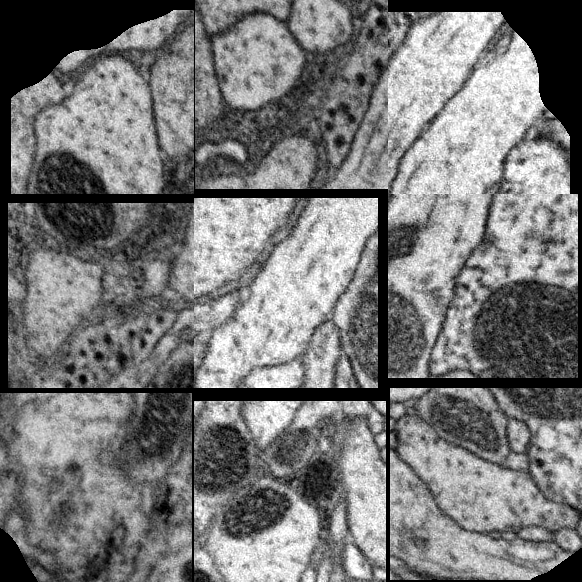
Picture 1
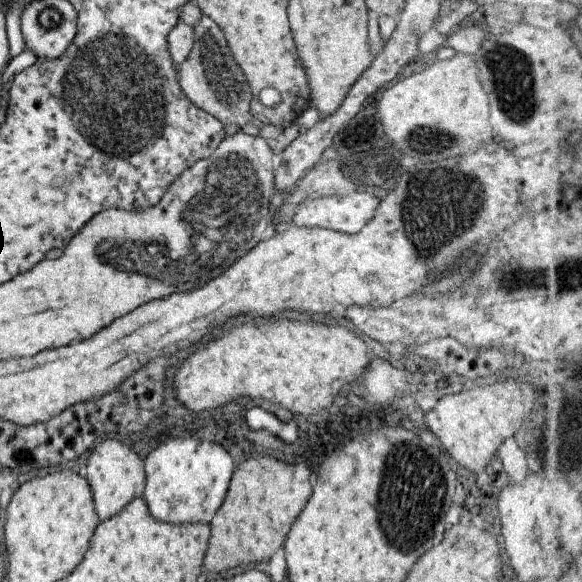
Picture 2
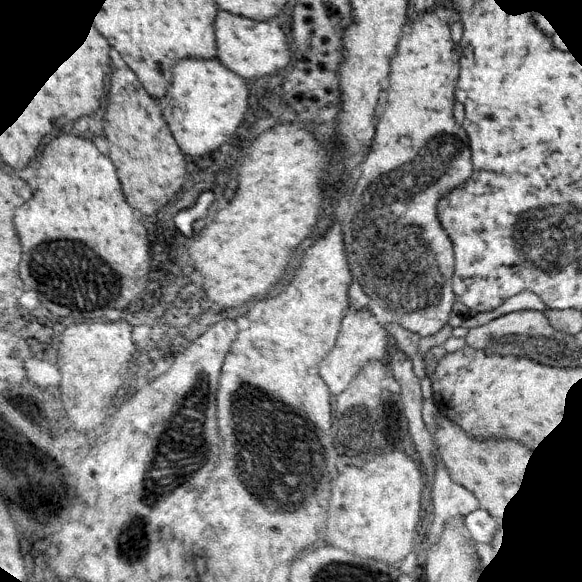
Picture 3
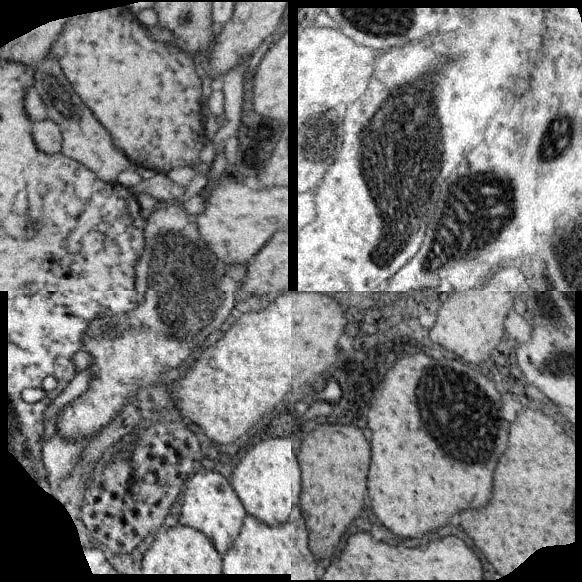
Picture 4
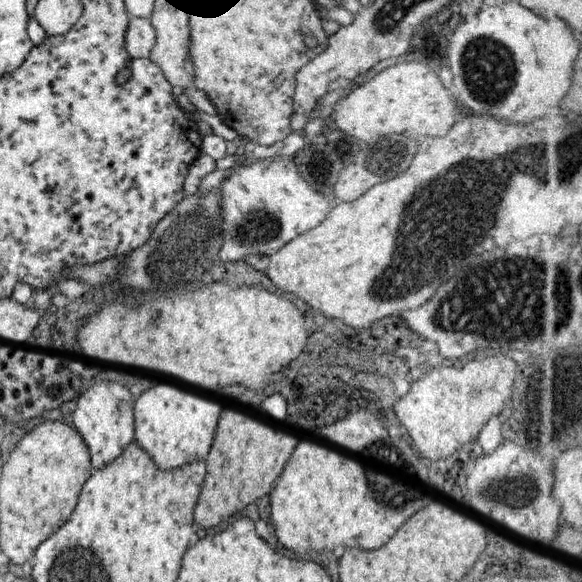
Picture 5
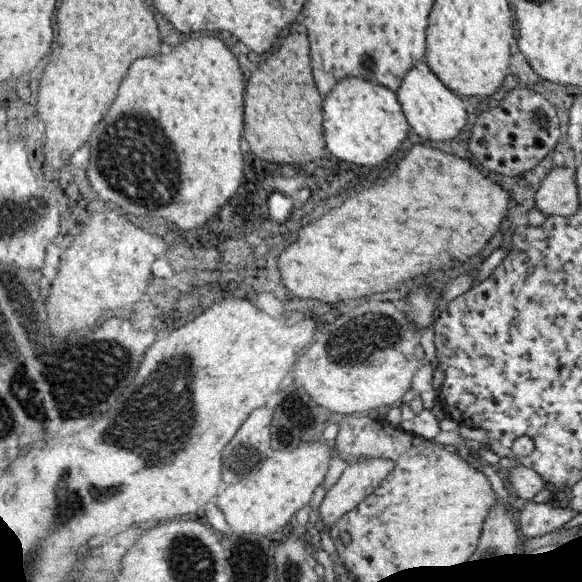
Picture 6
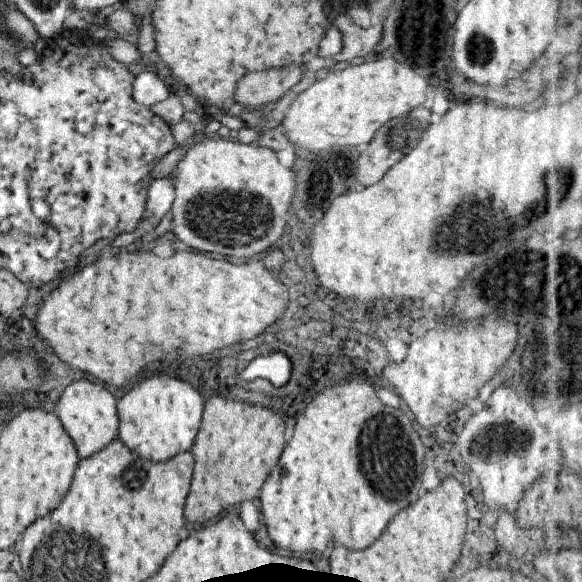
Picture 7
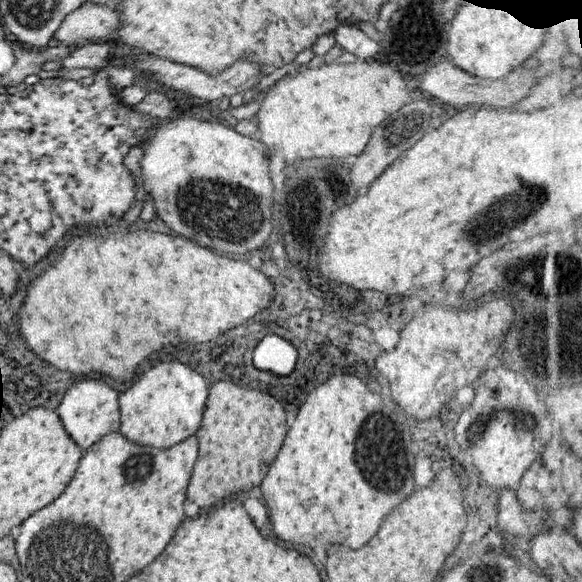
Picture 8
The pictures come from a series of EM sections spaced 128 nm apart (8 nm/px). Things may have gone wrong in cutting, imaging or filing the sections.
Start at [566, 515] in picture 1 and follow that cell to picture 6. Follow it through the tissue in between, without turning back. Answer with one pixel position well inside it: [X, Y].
[409, 537]

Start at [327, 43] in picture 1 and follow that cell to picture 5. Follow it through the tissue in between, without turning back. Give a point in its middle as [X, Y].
[104, 414]

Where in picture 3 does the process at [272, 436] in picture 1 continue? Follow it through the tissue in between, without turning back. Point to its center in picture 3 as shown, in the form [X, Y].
[360, 337]

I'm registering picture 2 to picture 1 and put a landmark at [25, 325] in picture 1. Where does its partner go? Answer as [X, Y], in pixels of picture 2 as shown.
[528, 429]

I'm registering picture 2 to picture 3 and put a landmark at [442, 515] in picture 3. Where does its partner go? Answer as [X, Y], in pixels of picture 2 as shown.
[394, 49]

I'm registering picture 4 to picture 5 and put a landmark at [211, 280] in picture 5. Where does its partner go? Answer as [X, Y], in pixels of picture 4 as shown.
[228, 301]

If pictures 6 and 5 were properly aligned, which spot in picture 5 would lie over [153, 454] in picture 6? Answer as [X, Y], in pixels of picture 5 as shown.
[474, 185]

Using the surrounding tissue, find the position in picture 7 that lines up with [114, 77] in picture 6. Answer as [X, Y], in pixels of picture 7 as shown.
[391, 550]

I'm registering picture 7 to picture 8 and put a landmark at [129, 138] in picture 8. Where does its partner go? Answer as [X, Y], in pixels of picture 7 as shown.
[130, 144]

